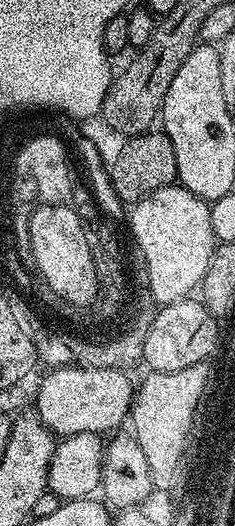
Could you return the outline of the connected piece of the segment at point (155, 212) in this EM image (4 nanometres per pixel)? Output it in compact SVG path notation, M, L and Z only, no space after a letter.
M181 186L156 190L133 205L128 212L130 232L146 259L150 292L159 305L187 299L201 285L208 270L216 241L212 230L210 204Z

